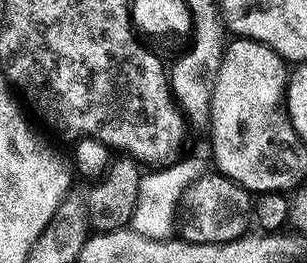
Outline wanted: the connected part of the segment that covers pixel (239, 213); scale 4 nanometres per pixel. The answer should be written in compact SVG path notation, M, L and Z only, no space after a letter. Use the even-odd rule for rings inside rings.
M209 171L180 196L176 233L181 240L188 243L228 243L251 232L253 215L254 197L250 190L223 173Z

